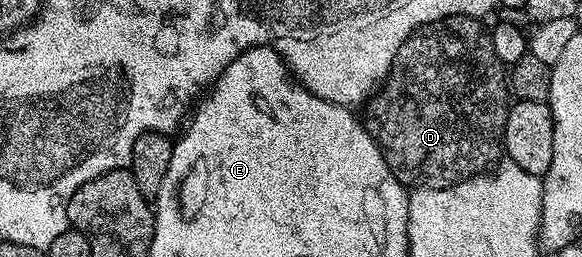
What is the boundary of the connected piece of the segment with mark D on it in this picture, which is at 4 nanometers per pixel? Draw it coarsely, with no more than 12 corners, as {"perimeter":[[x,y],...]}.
{"perimeter":[[486,25],[399,46],[363,105],[406,189],[502,155],[511,93]]}

